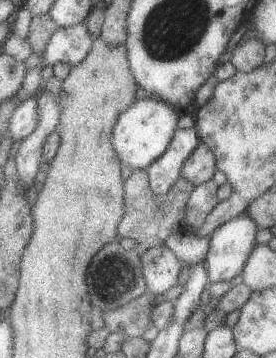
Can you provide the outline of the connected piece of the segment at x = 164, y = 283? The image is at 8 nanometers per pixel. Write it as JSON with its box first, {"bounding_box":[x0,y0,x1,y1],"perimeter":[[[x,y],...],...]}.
{"bounding_box":[142,248,185,295],"perimeter":[[[151,248],[143,254],[142,260],[148,286],[155,295],[163,294],[179,284],[185,265],[171,248]]]}

